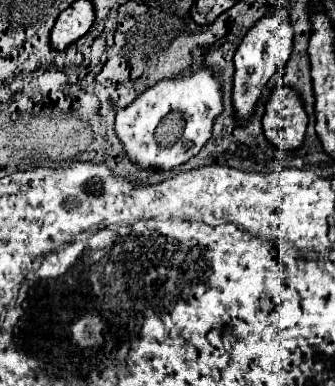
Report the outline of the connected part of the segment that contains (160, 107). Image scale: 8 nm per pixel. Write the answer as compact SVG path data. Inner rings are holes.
M193 69L191 73L183 73L175 81L169 81L169 79L159 81L157 85L143 91L131 105L117 111L115 135L121 141L125 155L131 159L131 163L139 165L139 169L153 167L153 169L171 171L173 167L187 163L191 157L195 157L199 153L199 149L211 137L213 121L221 113L221 109L223 109L221 107L221 85L219 85L217 77L213 77L213 71L211 69ZM153 131L155 131L155 139L160 145L171 145L171 147L159 147L153 139Z

